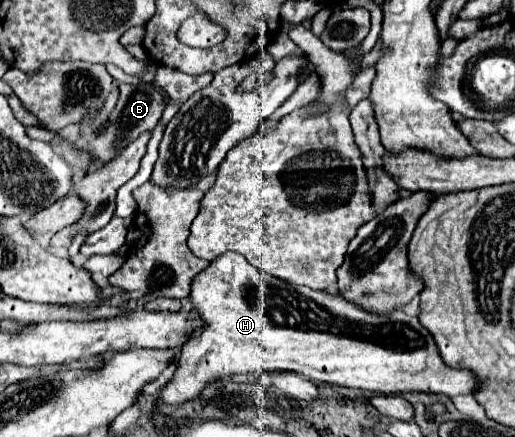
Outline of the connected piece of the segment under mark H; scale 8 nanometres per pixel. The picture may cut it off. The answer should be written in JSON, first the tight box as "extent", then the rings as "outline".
{"extent":[162,252,480,405],"outline":[[[226,252],[210,262],[210,267],[194,277],[190,299],[194,309],[206,319],[206,331],[198,339],[190,339],[180,353],[182,367],[178,367],[174,379],[164,387],[162,399],[170,405],[178,405],[194,399],[202,387],[228,373],[258,373],[258,371],[294,371],[310,381],[322,381],[342,387],[358,387],[374,393],[398,393],[398,391],[424,391],[442,393],[448,397],[476,393],[480,381],[472,371],[448,367],[430,331],[420,325],[418,317],[406,315],[402,309],[388,315],[370,313],[364,307],[350,303],[342,297],[332,297],[308,287],[294,287],[292,283],[276,277],[262,277],[242,255]]]}

